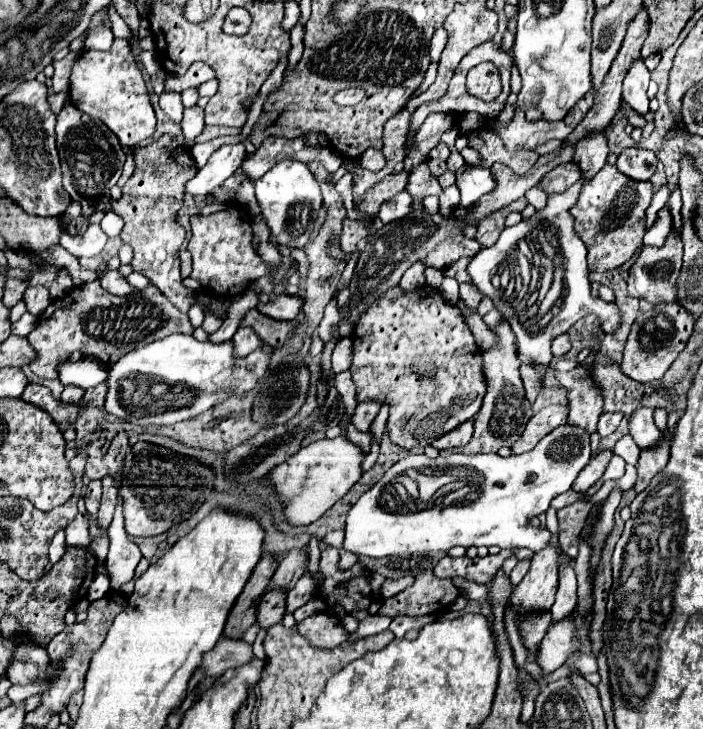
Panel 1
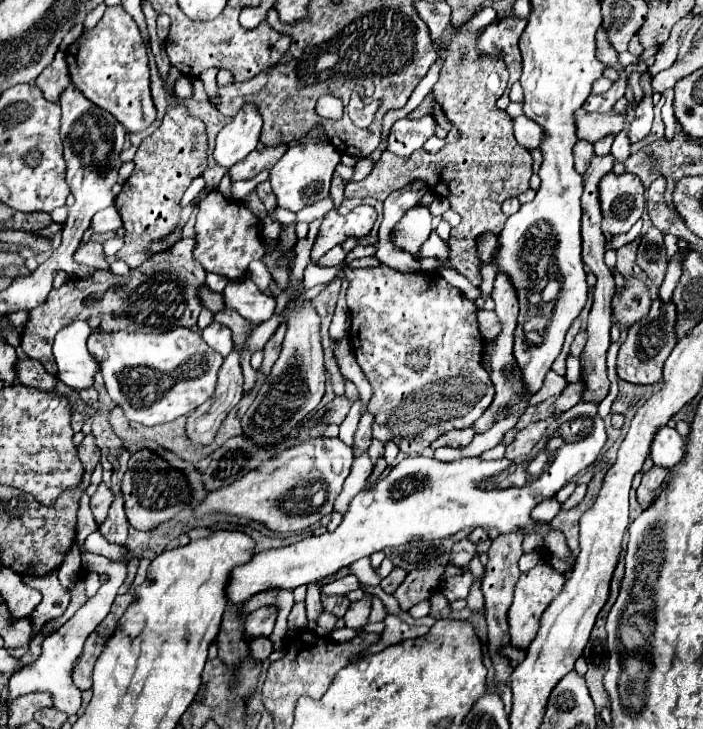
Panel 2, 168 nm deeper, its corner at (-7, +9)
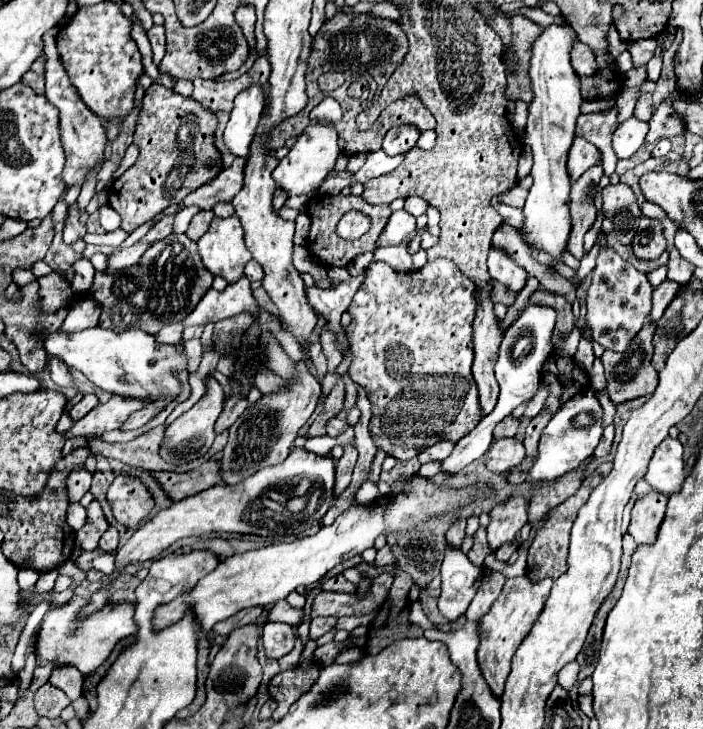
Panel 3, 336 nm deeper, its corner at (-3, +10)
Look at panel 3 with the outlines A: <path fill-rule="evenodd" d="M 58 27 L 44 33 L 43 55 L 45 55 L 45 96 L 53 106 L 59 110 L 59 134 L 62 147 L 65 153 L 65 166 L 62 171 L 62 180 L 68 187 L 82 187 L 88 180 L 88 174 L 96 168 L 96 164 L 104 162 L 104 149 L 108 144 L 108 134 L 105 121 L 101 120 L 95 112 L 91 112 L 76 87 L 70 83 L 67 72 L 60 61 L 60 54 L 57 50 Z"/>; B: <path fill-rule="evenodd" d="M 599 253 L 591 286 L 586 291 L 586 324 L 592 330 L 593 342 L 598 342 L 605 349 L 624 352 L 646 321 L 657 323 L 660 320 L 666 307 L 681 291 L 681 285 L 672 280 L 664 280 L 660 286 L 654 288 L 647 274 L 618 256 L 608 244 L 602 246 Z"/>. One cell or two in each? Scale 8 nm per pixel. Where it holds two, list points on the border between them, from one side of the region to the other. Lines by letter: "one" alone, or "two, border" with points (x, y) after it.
A: one
B: two, border (654, 288), (650, 294), (649, 320)

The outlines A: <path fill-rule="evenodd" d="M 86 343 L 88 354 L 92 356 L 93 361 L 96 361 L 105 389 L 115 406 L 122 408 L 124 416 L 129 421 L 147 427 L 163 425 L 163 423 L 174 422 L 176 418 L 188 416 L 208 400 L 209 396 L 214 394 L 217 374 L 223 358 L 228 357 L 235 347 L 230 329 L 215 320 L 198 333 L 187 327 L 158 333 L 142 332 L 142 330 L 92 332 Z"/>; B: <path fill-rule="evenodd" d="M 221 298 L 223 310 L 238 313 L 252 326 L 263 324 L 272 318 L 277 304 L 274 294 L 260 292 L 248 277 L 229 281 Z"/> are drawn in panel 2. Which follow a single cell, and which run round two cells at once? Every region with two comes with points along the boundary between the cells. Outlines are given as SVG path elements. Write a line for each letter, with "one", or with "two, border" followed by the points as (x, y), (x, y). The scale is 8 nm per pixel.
A: two, border (201, 332), (201, 337), (222, 358)
B: one

